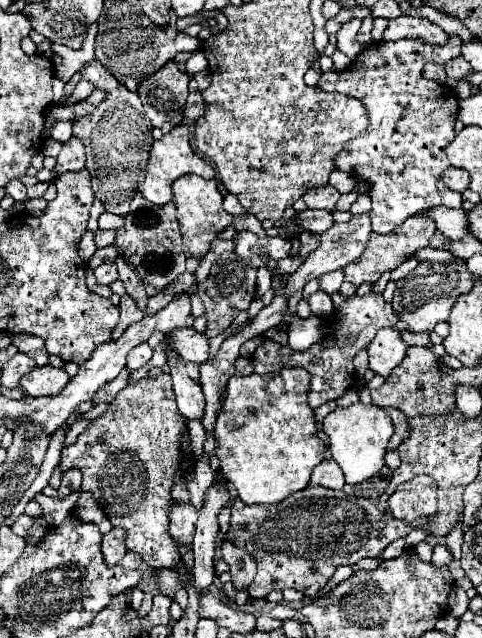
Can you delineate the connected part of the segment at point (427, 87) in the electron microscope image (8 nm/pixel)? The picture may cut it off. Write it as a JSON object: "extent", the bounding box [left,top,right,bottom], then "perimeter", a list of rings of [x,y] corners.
{"extent":[318,35,462,233],"perimeter":[[[448,35],[444,45],[430,45],[422,39],[384,41],[364,49],[360,59],[348,69],[322,73],[318,79],[322,91],[356,97],[368,109],[368,131],[350,139],[334,157],[334,165],[338,171],[360,177],[368,185],[374,233],[394,231],[410,215],[440,205],[448,209],[462,207],[462,195],[440,181],[440,175],[450,167],[446,145],[456,137],[454,121],[458,97],[450,87],[422,77],[426,63],[444,65],[460,55],[460,47],[462,39],[458,35]]]}

